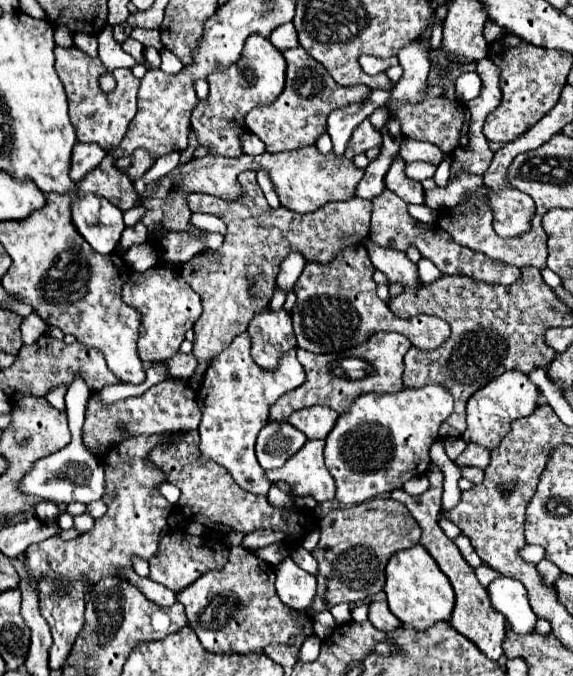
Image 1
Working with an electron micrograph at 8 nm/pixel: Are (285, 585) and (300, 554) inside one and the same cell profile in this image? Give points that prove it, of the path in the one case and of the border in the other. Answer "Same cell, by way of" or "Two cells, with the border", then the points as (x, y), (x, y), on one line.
Two cells, with the border (292, 558), (292, 560), (294, 560), (294, 562), (296, 562), (296, 564), (300, 568), (302, 568), (302, 570), (308, 572)

